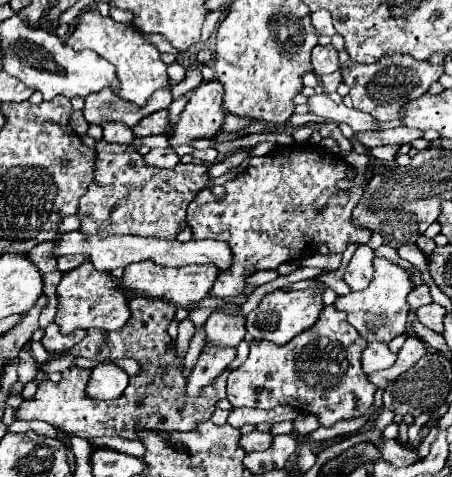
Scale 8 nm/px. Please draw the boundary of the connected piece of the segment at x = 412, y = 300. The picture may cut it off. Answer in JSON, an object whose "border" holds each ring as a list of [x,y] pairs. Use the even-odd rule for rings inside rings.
{"border":[[[421,284],[419,288],[413,288],[413,290],[411,290],[411,294],[407,296],[407,302],[409,302],[409,310],[411,310],[411,312],[415,312],[417,308],[421,308],[423,304],[433,302],[433,300],[431,300],[431,294],[429,294],[427,284]]]}

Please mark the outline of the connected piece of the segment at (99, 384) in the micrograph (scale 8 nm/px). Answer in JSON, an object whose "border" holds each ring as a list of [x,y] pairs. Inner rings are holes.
{"border":[[[103,362],[91,370],[91,380],[87,386],[87,394],[95,400],[113,400],[123,394],[127,388],[129,376],[125,370],[115,366],[113,362]]]}

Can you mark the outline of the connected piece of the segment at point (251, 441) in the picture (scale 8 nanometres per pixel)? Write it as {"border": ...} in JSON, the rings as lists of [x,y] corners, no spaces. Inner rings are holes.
{"border":[[[253,430],[251,434],[245,434],[241,438],[241,446],[247,450],[247,452],[253,452],[253,450],[265,450],[269,448],[273,442],[273,436],[271,432],[257,432]]]}

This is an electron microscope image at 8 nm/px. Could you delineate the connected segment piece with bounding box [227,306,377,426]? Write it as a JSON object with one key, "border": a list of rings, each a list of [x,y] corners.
{"border":[[[327,306],[321,312],[321,322],[317,322],[309,334],[299,334],[285,346],[253,340],[245,364],[229,374],[227,400],[235,408],[275,408],[289,404],[301,412],[315,414],[321,426],[333,426],[339,420],[363,416],[373,404],[377,390],[361,368],[365,348],[367,340],[347,322],[347,314],[335,310],[335,306]]]}

